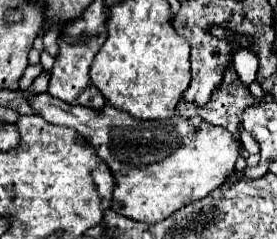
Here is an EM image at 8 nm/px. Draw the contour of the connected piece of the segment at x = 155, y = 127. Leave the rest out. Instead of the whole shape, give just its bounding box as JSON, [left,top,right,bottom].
[30,93,242,223]

